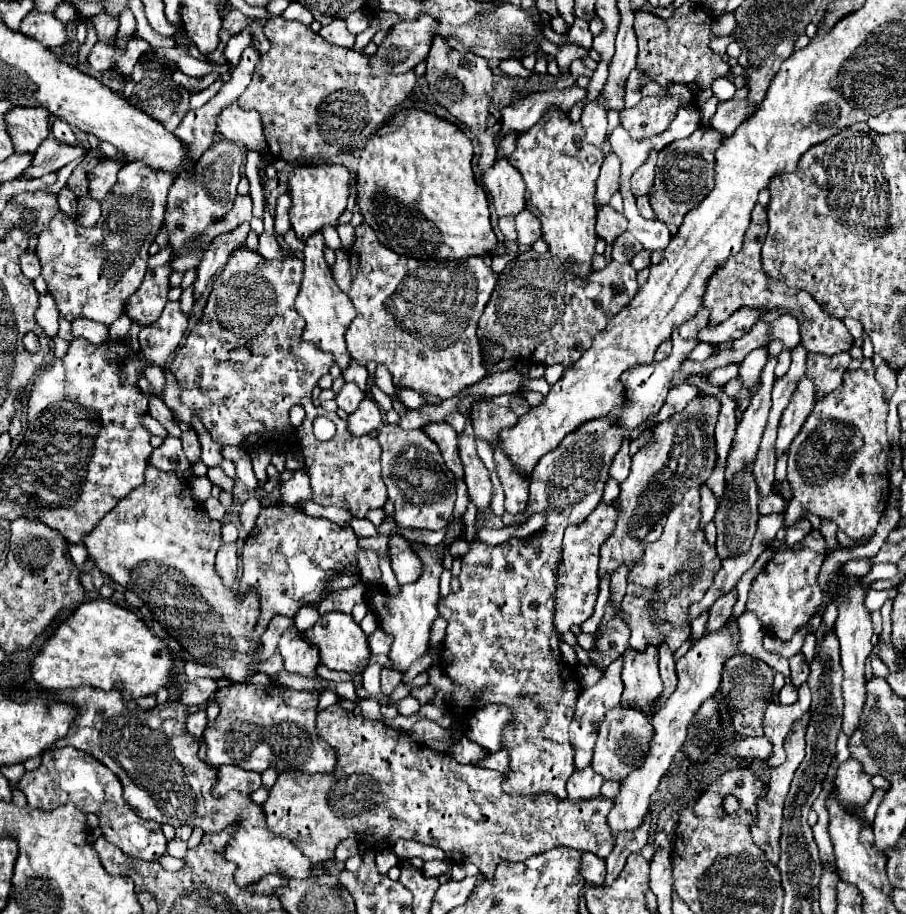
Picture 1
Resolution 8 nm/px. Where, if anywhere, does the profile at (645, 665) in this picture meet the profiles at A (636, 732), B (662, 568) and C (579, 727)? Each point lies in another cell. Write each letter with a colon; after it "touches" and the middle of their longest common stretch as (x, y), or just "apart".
A: touches (637, 709)
B: touches (645, 647)
C: touches (621, 680)

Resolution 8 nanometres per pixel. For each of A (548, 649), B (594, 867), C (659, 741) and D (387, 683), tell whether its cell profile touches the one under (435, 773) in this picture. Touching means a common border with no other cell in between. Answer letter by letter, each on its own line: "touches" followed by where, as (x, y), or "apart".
A: touches (527, 795)
B: touches (594, 853)
C: touches (607, 821)
D: apart

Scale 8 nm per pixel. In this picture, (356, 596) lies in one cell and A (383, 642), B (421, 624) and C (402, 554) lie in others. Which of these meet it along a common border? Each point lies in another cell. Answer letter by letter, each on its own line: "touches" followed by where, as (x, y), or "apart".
A: apart
B: touches (366, 594)
C: apart

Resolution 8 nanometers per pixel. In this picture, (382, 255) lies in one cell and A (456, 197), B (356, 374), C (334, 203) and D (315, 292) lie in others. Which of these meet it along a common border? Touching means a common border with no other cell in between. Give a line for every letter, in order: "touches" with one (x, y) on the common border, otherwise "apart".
A: touches (415, 257)
B: touches (358, 362)
C: apart
D: touches (349, 325)

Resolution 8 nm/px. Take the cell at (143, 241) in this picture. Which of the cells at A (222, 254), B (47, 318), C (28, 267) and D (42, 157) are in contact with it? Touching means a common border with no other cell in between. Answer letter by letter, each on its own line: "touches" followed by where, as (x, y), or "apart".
A: apart
B: touches (55, 303)
C: touches (40, 262)
D: apart

